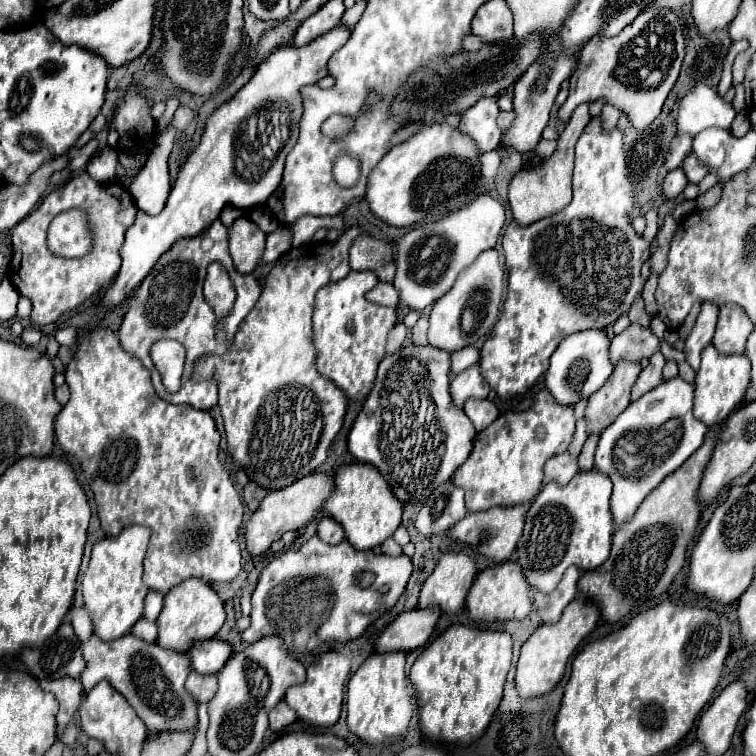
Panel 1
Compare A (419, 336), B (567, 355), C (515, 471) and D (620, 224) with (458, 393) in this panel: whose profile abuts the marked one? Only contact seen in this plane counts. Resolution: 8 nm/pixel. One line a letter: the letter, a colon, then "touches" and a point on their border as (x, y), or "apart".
A: apart
B: apart
C: apart
D: touches (483, 377)

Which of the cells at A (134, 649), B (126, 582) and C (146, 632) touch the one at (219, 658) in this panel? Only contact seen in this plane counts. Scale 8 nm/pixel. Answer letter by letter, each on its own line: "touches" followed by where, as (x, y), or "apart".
A: touches (189, 661)
B: apart
C: apart

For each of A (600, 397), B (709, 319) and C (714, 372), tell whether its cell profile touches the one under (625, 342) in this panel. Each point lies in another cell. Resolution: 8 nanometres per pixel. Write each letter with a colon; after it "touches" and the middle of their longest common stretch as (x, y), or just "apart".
A: touches (627, 361)
B: apart
C: apart

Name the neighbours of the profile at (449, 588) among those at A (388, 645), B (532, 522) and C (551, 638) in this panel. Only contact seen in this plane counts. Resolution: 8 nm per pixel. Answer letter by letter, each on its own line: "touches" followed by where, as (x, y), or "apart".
A: touches (431, 606)
B: apart
C: apart

